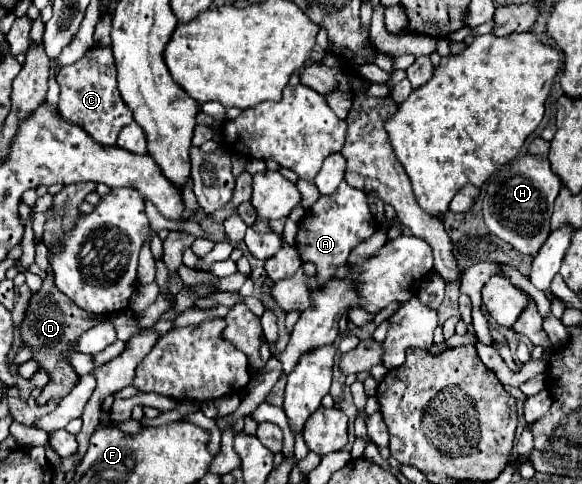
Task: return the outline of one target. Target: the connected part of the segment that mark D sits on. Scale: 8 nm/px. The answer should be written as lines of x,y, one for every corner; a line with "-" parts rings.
48,270
48,276
42,284
42,290
38,294
32,296
28,312
26,312
26,320
22,322
22,340
26,346
34,348
34,360
38,360
42,364
42,368
50,374
50,384
42,390
42,394
38,396
38,404
44,404
48,398
64,398
74,384
78,382
76,372
68,366
68,356
74,352
74,342
78,340
78,336
96,326
100,322
98,316
92,316
84,310
80,310
74,302
70,302
62,292
56,290
54,282
52,282
52,274

